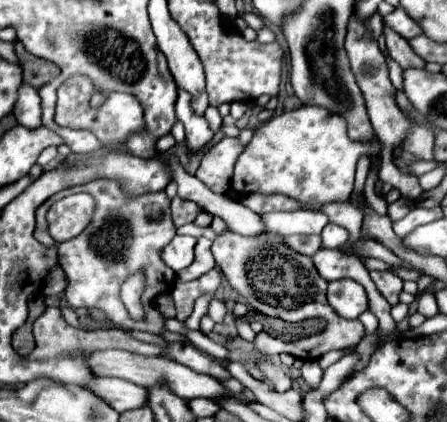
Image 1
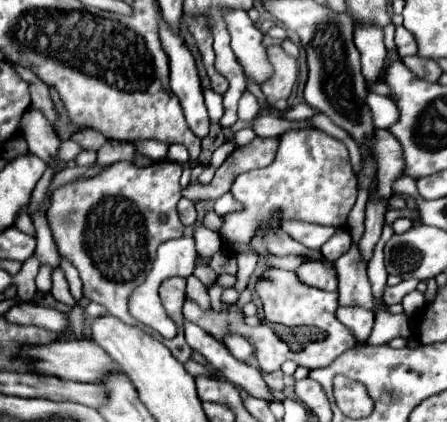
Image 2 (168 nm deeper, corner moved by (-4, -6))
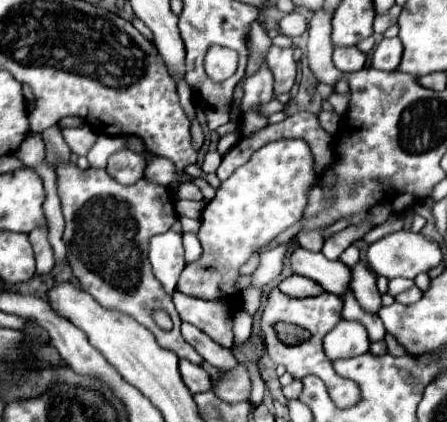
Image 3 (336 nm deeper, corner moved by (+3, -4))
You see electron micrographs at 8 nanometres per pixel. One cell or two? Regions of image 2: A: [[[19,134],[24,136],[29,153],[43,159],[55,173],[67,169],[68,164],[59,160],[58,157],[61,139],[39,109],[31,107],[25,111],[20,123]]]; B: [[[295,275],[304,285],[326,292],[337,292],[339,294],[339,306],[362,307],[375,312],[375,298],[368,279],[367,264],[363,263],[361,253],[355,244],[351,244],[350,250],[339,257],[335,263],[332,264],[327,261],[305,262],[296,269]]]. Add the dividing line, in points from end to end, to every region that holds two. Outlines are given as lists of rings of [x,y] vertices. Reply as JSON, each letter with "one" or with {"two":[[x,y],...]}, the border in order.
{"A":"one","B":{"two":[[333,263],[338,283],[337,291]]}}

